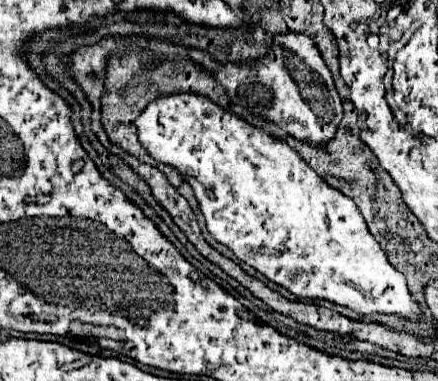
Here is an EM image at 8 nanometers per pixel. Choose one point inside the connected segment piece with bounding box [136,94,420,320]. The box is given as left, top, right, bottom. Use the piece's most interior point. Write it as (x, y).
(258, 197)

